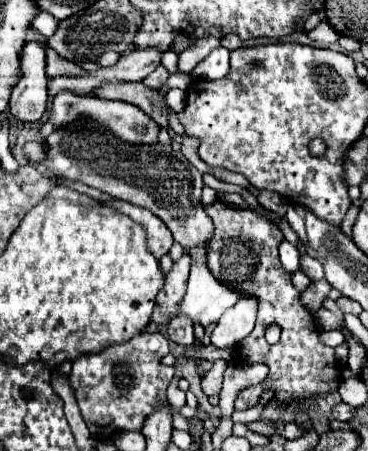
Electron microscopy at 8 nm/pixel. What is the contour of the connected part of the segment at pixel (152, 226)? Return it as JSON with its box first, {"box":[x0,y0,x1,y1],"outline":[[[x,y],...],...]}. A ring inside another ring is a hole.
{"box":[109,201,173,259],"outline":[[[113,201],[109,205],[113,205],[119,213],[135,219],[137,223],[141,223],[145,227],[149,251],[157,259],[163,257],[165,253],[169,253],[169,249],[173,245],[173,235],[171,235],[171,231],[167,229],[167,225],[157,215],[151,215],[151,211],[147,211],[145,207],[139,207],[139,205],[127,203],[127,201]]]}

